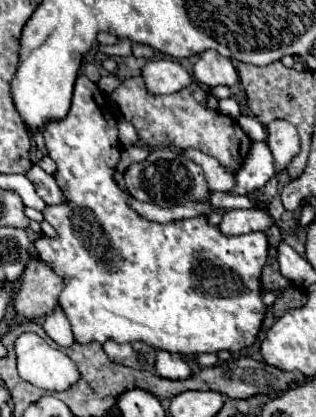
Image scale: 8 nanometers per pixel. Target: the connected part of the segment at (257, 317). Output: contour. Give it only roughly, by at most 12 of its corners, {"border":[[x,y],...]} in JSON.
{"border":[[84,73],[44,139],[68,201],[40,259],[78,343],[238,353],[264,233],[160,225],[114,183]]}

